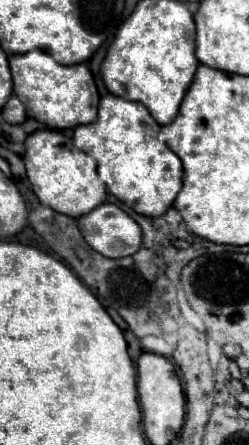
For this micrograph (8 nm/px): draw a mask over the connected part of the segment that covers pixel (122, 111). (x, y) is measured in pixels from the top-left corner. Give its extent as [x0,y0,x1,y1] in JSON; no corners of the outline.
[74,94,182,216]

